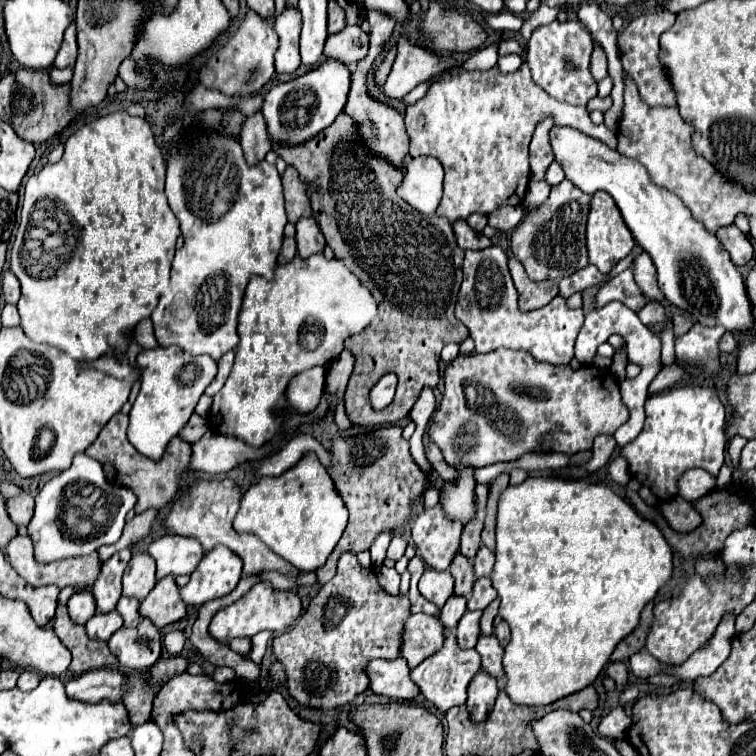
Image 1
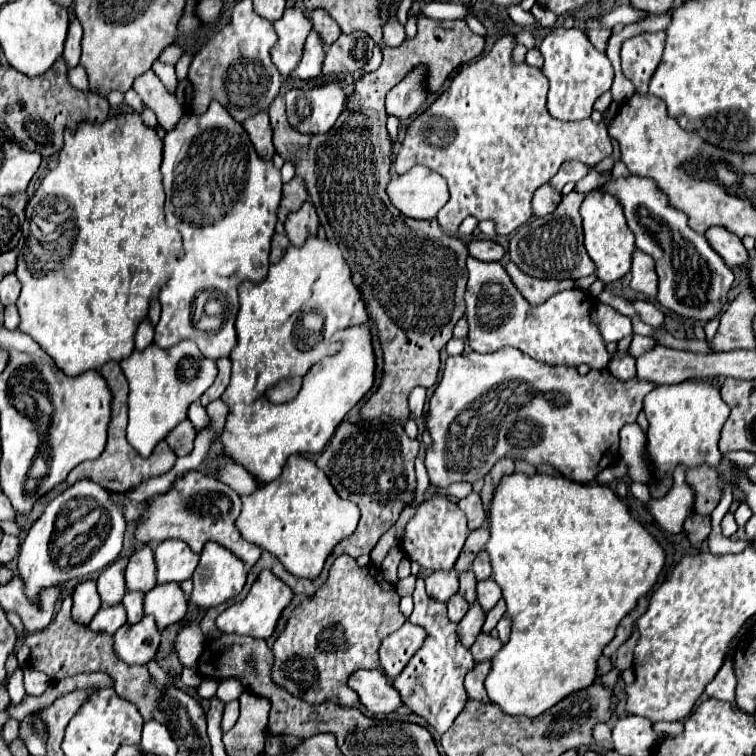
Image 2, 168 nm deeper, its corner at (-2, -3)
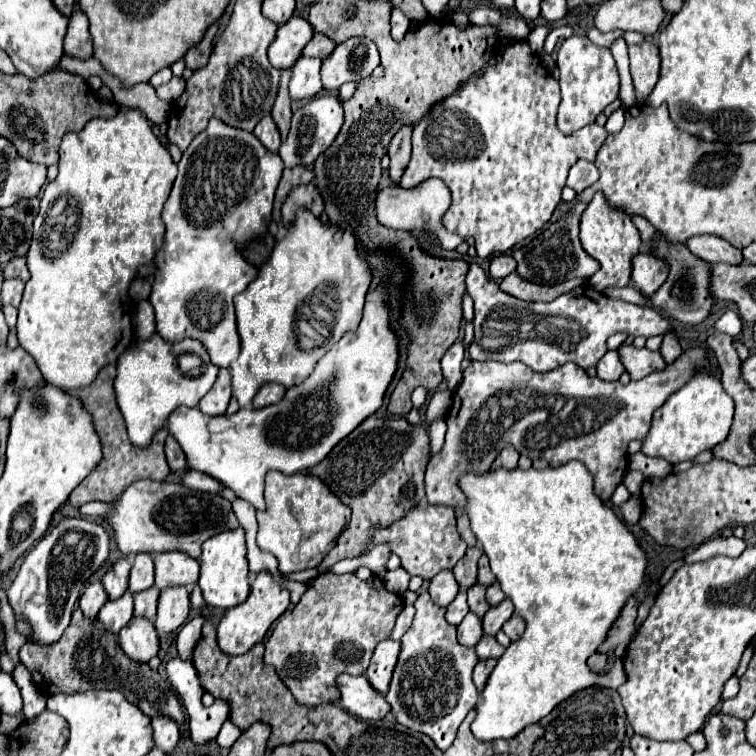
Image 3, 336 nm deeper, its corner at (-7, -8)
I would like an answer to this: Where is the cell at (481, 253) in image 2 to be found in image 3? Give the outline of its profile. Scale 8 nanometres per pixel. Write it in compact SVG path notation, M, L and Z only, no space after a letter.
M501 254L501 256L495 256L491 260L491 268L489 268L489 274L493 280L503 280L505 276L513 274L515 272L515 258L509 256L509 254Z

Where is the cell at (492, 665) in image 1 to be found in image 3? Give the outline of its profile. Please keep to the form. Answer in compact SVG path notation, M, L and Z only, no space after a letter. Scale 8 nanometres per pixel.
M483 636L483 638L477 642L475 650L477 650L479 660L487 660L487 658L501 658L501 656L503 656L503 652L505 652L505 648L495 640L495 636Z

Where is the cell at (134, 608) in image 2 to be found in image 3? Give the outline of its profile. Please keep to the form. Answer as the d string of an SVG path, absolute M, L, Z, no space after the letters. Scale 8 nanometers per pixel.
M151 586L143 592L137 592L135 594L135 616L145 616L145 618L153 620L157 600L159 600L159 590L155 586Z

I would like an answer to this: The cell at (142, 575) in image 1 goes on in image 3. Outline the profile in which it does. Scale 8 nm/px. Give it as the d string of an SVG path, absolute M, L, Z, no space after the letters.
M137 554L133 560L133 568L129 574L129 590L133 594L147 590L149 586L153 586L153 558L149 554Z

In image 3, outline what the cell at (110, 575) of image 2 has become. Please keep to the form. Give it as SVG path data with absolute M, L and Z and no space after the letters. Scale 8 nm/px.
M123 556L119 558L101 578L107 594L111 600L117 600L125 590L127 590L127 580L129 580L129 570L131 570L131 558Z

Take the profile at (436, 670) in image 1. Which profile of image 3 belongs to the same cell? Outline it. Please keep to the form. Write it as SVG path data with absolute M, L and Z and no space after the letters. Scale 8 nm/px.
M427 590L419 592L413 606L415 618L401 638L401 656L393 670L393 680L385 698L391 704L391 714L401 726L429 736L435 746L445 752L453 744L467 712L479 702L479 694L471 678L479 658L475 648L465 648L457 642L455 626L449 626L445 620L445 608L433 604Z

